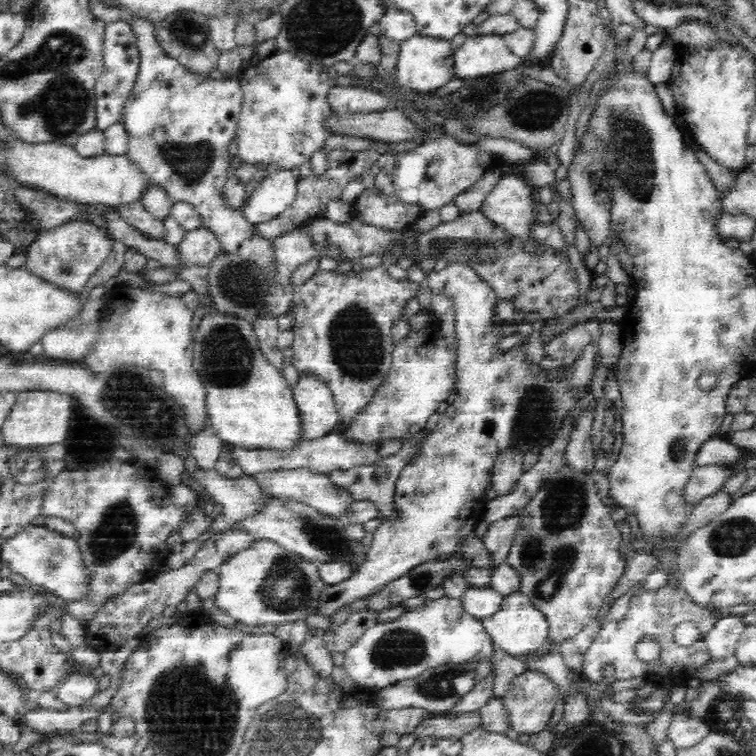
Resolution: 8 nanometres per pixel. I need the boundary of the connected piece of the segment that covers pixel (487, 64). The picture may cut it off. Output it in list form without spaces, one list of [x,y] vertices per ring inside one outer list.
[[[478,32],[474,36],[465,35],[462,41],[452,51],[452,71],[456,77],[464,80],[465,77],[478,76],[478,74],[493,73],[494,70],[502,70],[509,66],[517,65],[522,57],[516,55],[508,39],[503,34],[484,34]]]

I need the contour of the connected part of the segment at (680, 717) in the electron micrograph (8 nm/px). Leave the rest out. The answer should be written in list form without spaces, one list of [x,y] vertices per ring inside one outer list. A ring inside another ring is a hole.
[[[684,711],[672,716],[668,730],[675,748],[679,750],[696,746],[712,731],[702,718],[692,718]]]

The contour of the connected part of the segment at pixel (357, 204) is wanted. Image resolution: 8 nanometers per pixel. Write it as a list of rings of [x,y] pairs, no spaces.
[[[375,183],[364,187],[352,203],[352,208],[354,218],[362,224],[388,232],[411,228],[428,210],[422,201],[406,201],[396,189],[384,192]]]

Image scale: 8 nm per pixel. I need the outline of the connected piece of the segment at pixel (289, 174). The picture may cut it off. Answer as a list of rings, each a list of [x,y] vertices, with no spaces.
[[[280,169],[267,174],[250,191],[243,216],[253,224],[277,218],[292,206],[298,192],[298,172],[295,169]]]

